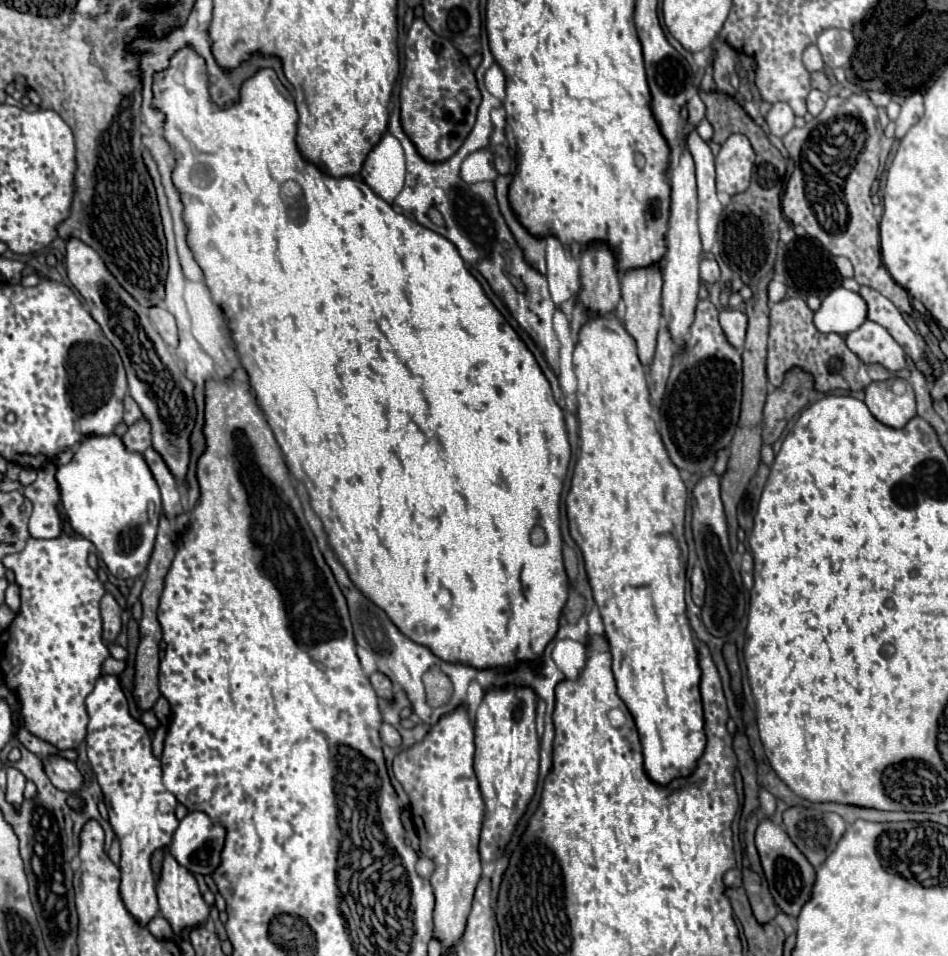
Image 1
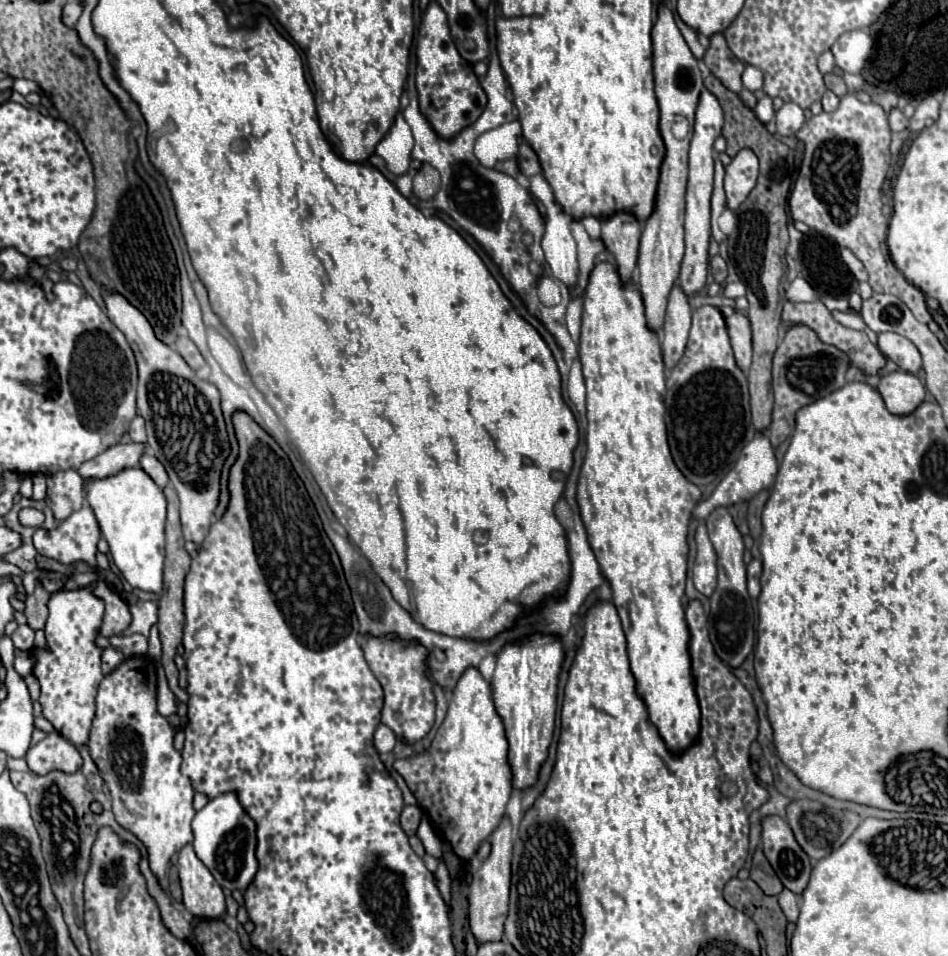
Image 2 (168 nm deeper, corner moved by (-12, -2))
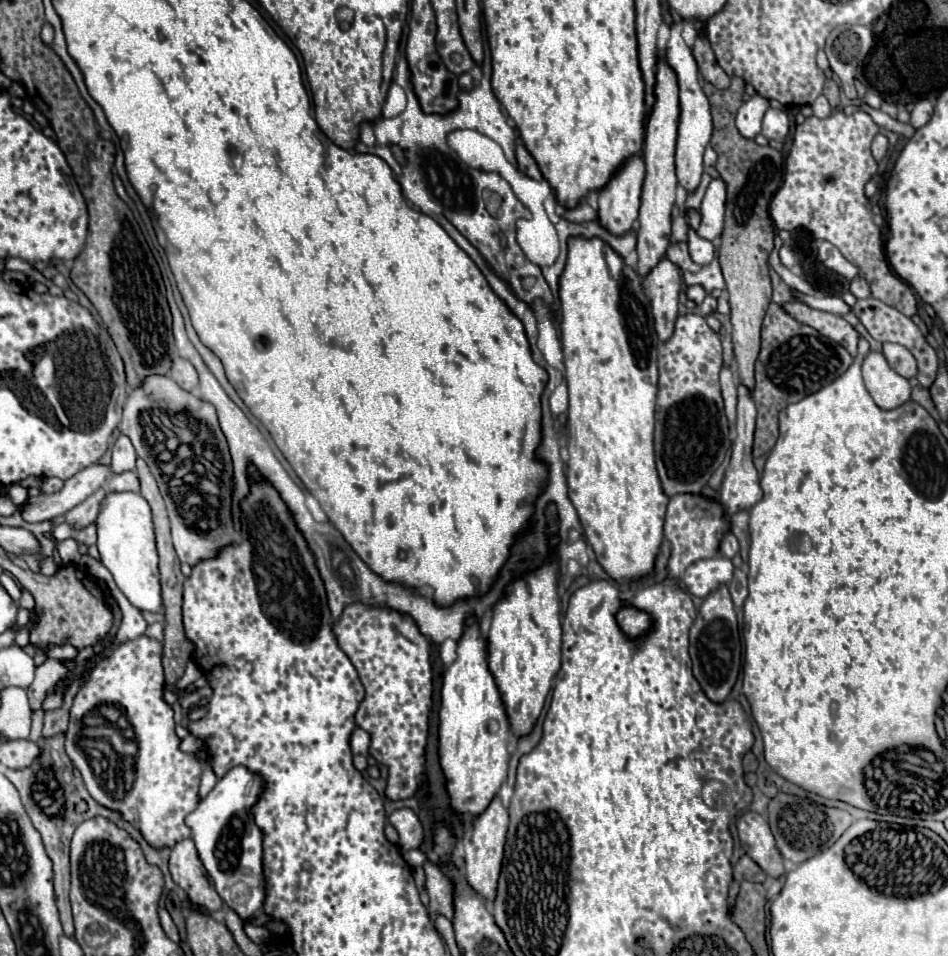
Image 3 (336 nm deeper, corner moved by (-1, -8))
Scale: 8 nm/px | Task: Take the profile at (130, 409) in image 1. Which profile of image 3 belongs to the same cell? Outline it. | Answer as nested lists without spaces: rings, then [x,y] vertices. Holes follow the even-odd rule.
[[[120,435],[114,443],[112,449],[112,463],[110,463],[114,473],[122,471],[134,471],[136,469],[136,453],[132,447],[132,441],[126,435]]]

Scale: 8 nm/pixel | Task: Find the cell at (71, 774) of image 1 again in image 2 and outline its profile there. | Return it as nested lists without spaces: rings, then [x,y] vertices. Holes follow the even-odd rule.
[[[57,731],[49,733],[37,745],[31,745],[25,760],[30,771],[37,775],[45,775],[55,769],[65,773],[75,773],[81,767],[81,755],[77,747],[73,747]]]

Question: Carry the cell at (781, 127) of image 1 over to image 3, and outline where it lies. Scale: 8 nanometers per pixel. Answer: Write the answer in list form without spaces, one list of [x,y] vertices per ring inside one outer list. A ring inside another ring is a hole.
[[[768,109],[762,119],[762,135],[766,139],[778,139],[784,141],[784,137],[790,131],[790,119],[786,111],[782,109]]]

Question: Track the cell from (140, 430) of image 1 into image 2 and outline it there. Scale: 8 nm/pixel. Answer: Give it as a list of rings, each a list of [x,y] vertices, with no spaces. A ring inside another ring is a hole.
[[[127,443],[127,445],[113,445],[105,453],[97,455],[91,461],[85,461],[79,467],[79,475],[83,479],[105,479],[111,477],[123,469],[135,467],[143,455],[145,447],[137,443]]]

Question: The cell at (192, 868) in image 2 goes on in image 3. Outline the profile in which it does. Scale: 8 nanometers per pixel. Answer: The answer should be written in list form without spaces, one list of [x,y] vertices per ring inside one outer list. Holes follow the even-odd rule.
[[[184,839],[174,845],[170,853],[170,875],[174,883],[186,891],[188,899],[194,905],[200,905],[210,913],[222,909],[222,899],[216,893],[208,875],[204,873],[204,867],[196,857],[192,839]]]

